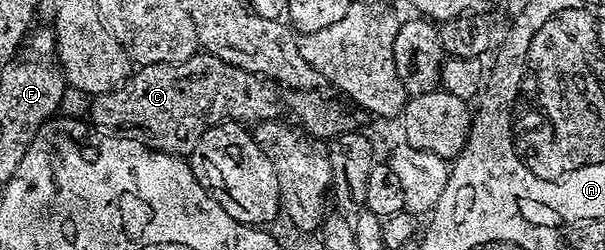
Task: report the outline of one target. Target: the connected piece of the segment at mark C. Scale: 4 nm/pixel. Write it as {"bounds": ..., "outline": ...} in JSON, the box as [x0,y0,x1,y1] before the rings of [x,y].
{"bounds":[88,50,358,158],"outline":[[[201,50],[198,51],[196,56],[187,58],[183,62],[175,62],[174,64],[146,64],[138,67],[136,71],[130,75],[129,79],[124,80],[118,88],[113,88],[110,92],[104,92],[103,94],[92,97],[91,103],[93,103],[93,105],[89,108],[90,117],[88,116],[88,119],[91,121],[94,128],[103,132],[109,132],[112,136],[131,138],[135,142],[139,142],[143,146],[147,146],[156,152],[188,158],[192,156],[195,146],[199,146],[199,138],[203,138],[203,134],[206,130],[215,127],[216,124],[224,124],[226,122],[240,122],[245,126],[253,126],[257,124],[258,121],[281,120],[284,118],[286,121],[299,126],[301,132],[303,132],[306,136],[312,139],[321,139],[326,141],[332,140],[333,137],[338,136],[340,132],[352,132],[358,127],[356,118],[353,117],[352,114],[340,104],[340,102],[342,103],[340,99],[337,99],[338,101],[328,100],[327,97],[321,95],[325,94],[322,94],[320,91],[304,92],[298,88],[286,88],[278,83],[278,81],[269,79],[268,76],[263,76],[259,72],[248,72],[247,70],[240,68],[237,64],[231,64],[229,61],[224,60],[222,56]]]}

